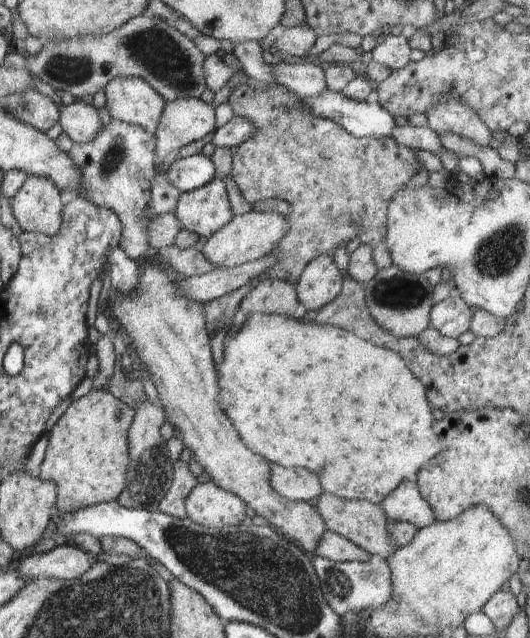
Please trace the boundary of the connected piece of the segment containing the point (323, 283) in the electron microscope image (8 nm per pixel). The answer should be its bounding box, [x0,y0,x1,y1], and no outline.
[295,256,344,311]

